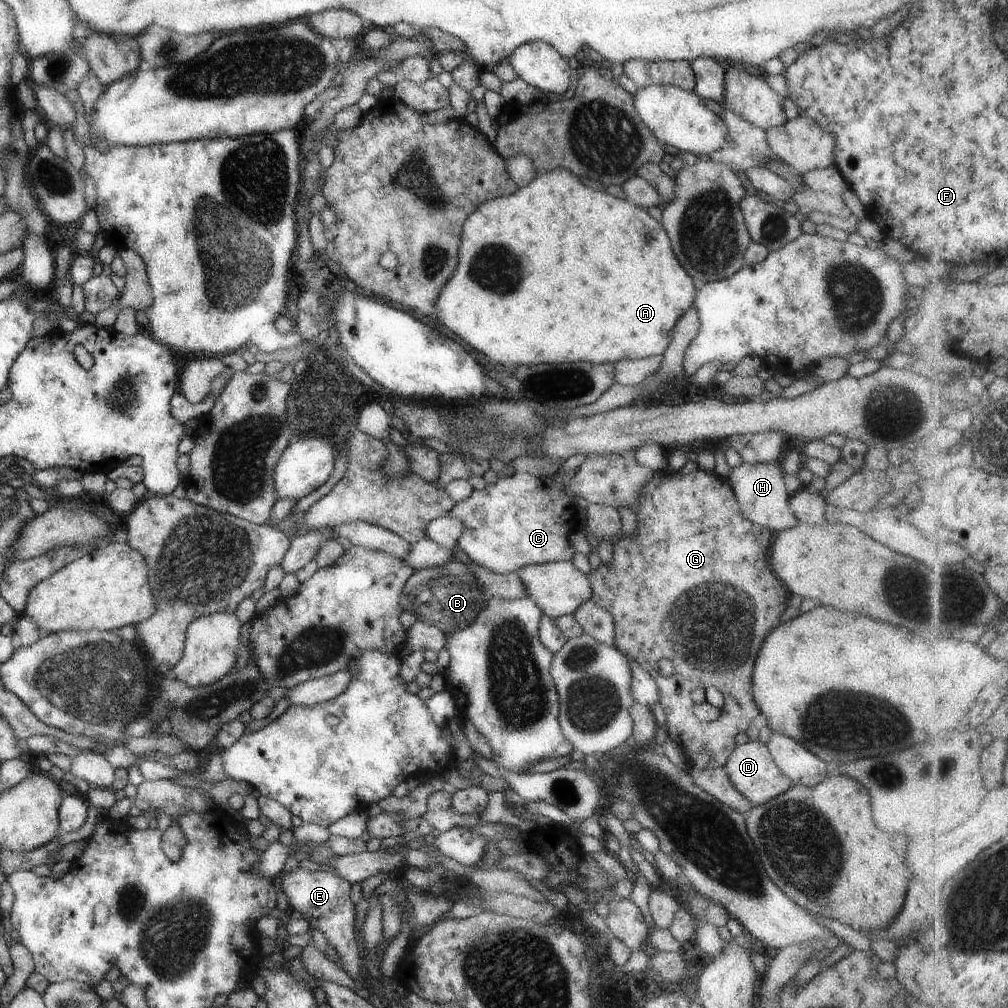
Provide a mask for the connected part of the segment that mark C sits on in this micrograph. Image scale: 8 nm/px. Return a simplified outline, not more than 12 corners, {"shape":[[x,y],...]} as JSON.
{"shape":[[634,451],[570,478],[519,472],[447,516],[490,572],[571,561],[576,501],[634,513],[651,479]]}

